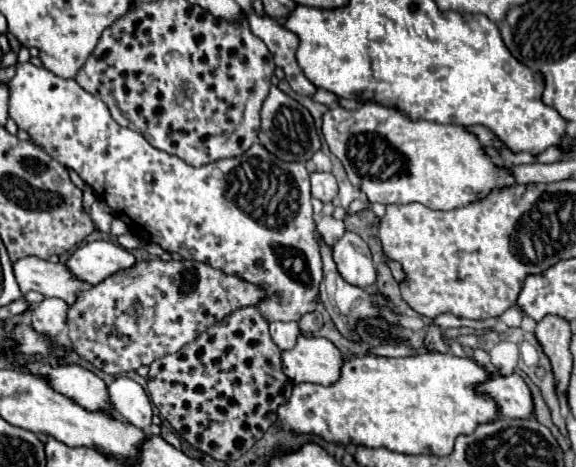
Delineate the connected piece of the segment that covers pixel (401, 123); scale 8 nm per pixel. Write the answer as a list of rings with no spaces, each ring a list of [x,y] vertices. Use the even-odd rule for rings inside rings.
[[[364,104],[356,110],[344,110],[340,106],[330,108],[324,114],[322,132],[332,154],[338,156],[344,164],[352,186],[360,188],[372,204],[380,202],[388,206],[420,202],[432,210],[454,210],[486,198],[494,188],[510,188],[516,184],[514,174],[508,168],[498,166],[484,152],[484,146],[478,142],[478,138],[460,124],[436,124],[426,120],[412,122],[392,108],[380,104]]]

